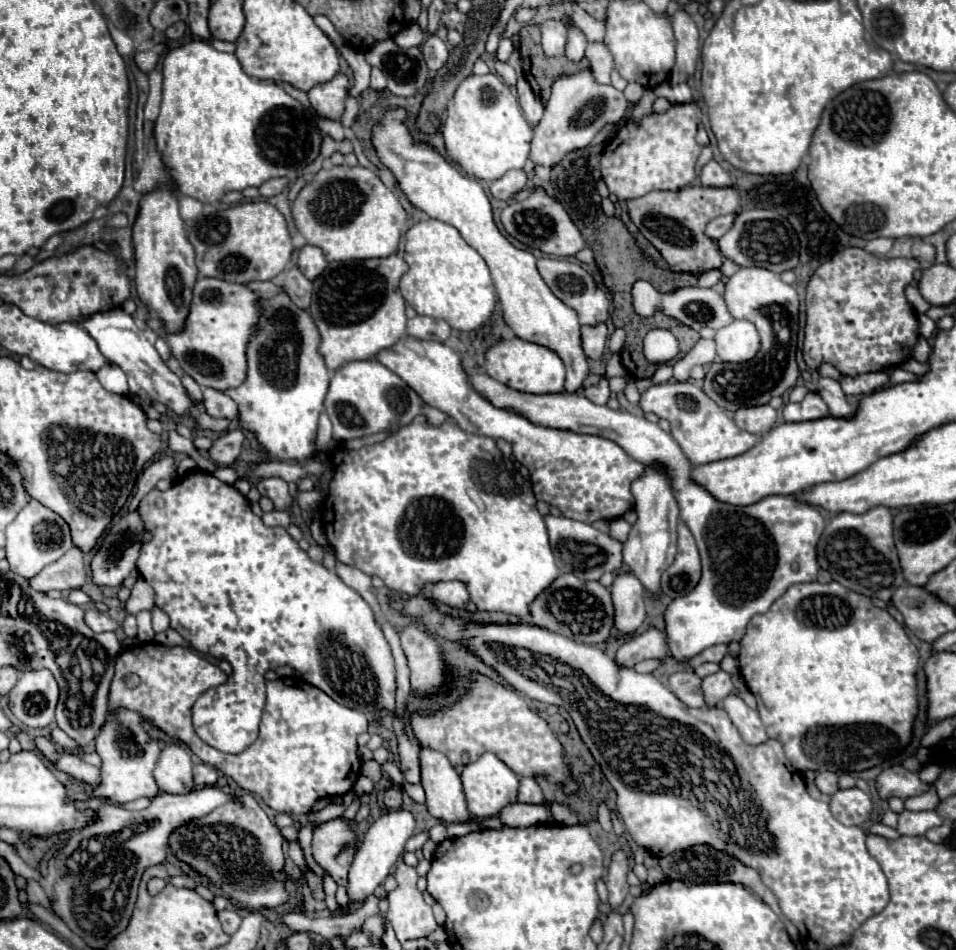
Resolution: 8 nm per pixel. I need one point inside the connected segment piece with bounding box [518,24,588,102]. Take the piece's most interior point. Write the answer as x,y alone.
541,71

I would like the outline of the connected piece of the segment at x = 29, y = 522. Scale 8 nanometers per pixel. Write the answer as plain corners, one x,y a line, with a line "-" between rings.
30,500
18,518
6,528
6,558
10,562
10,570
22,578
34,578
44,566
56,562
72,548
70,528
56,512
42,506
38,500

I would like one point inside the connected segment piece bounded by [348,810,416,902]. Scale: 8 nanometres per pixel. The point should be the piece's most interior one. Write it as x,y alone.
384,841

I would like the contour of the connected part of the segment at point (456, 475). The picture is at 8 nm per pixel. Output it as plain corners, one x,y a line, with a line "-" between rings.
418,416
410,426
400,428
396,434
388,436
384,442
360,448
360,450
334,450
332,454
344,454
342,462
334,468
335,474
330,482
330,494
322,506
322,526
326,530
326,538
328,544
334,548
336,558
342,560
344,564
356,566
362,572
366,572
368,576
380,576
384,580
384,584
390,590
414,596
420,592
420,588
424,588
428,582
440,582
440,580
464,580
468,584
470,590
470,598
472,602
480,608
480,610
488,610
488,612
506,612
506,614
514,614
520,618
530,618
530,604
538,598
540,592
544,592
558,576
560,570
554,562
554,554
548,542
548,532
546,532
546,524
544,518
540,516
540,512
536,510
536,498
532,488
522,488
506,470
506,464
502,460
502,452
498,450
496,442
492,438
486,436
476,436
476,434
466,434
464,430
460,430
454,422
444,422
440,426
428,426
426,420
422,416

